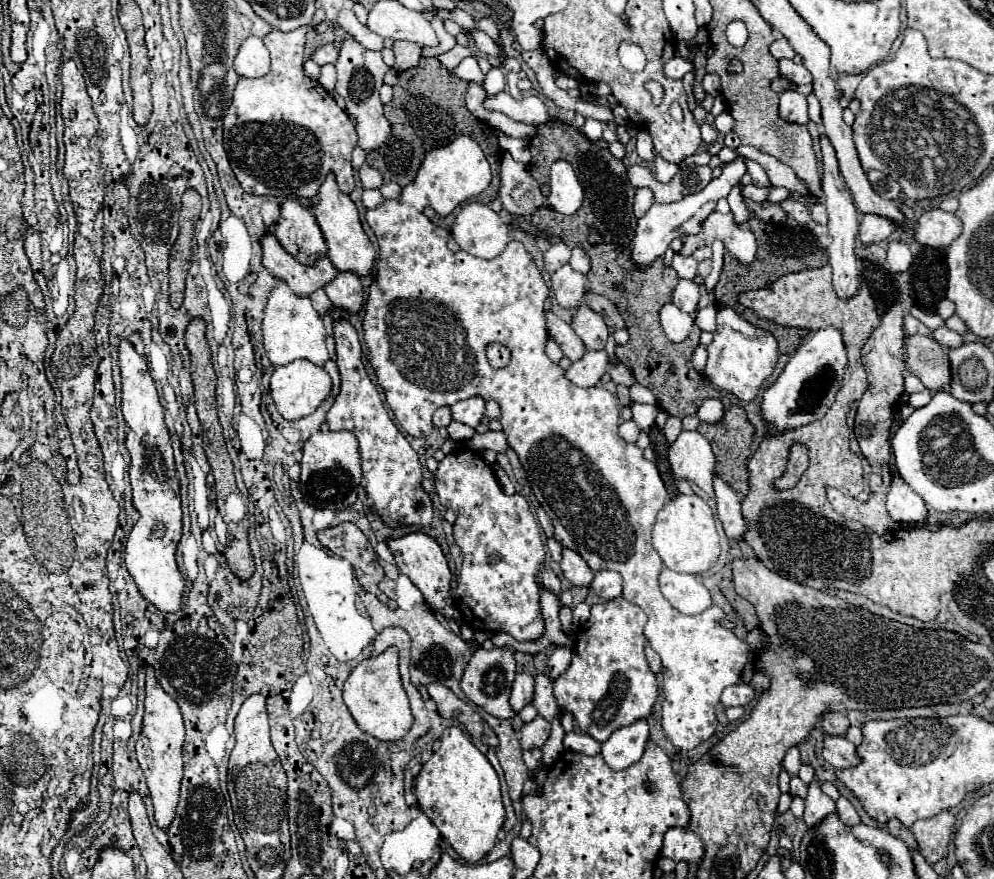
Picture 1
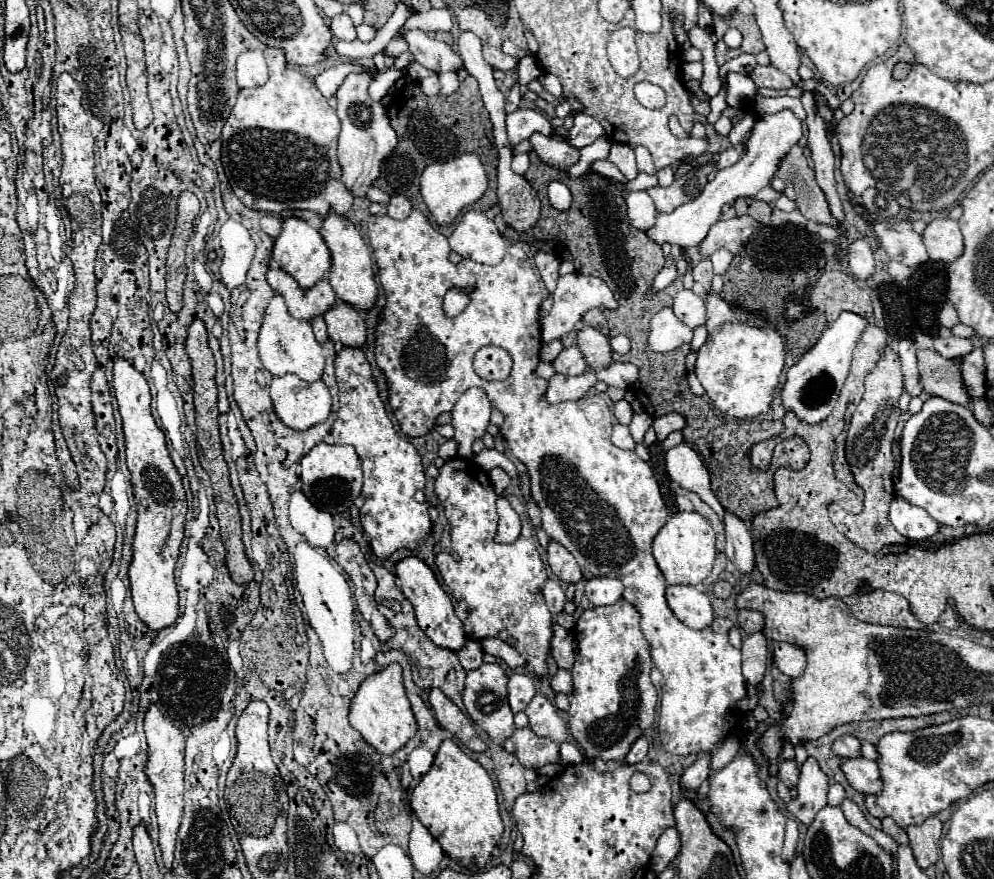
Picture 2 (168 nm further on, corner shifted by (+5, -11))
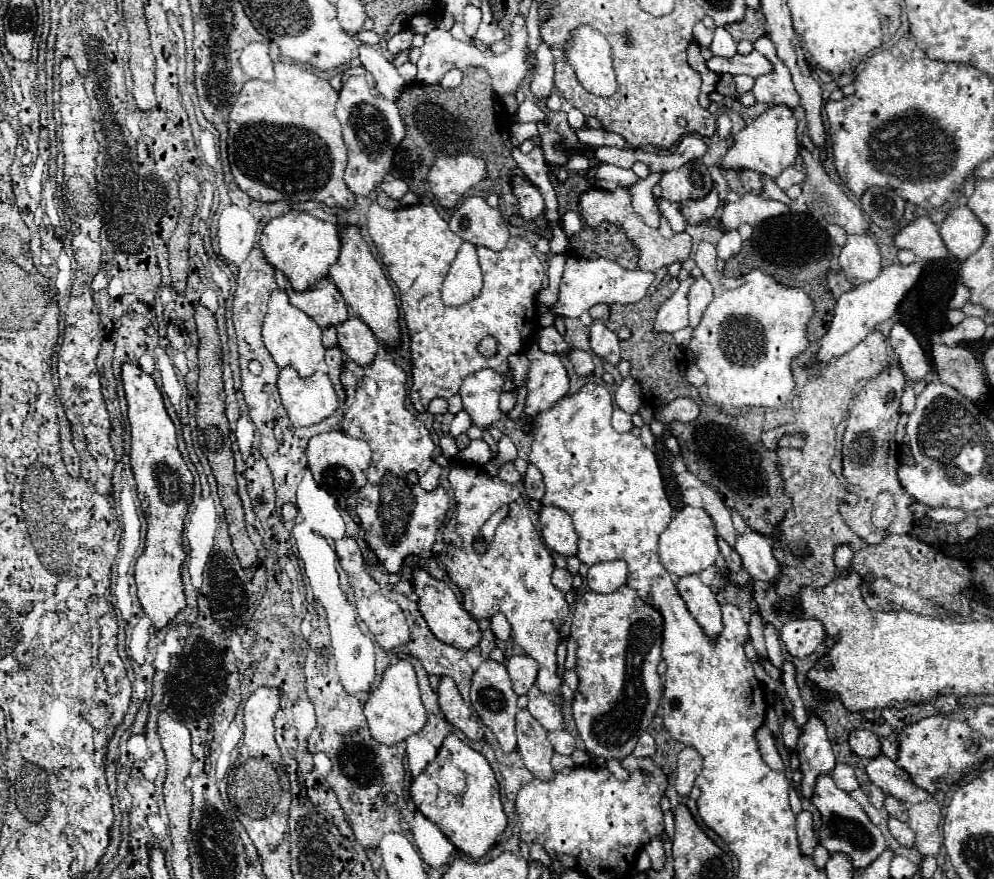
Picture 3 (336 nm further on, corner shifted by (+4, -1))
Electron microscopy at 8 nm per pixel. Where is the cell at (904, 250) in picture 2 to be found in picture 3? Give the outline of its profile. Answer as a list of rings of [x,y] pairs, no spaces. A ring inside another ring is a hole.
[[[919,217],[917,221],[901,229],[895,235],[895,245],[899,249],[911,249],[919,259],[927,259],[927,261],[945,259],[949,255],[939,235],[939,227],[929,217]]]

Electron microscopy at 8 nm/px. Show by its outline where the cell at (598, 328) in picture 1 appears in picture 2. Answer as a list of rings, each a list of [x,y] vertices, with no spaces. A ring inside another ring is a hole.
[[[584,325],[576,335],[578,347],[584,353],[584,359],[588,367],[594,371],[600,371],[612,363],[612,349],[608,343],[608,337],[604,337],[598,329]]]

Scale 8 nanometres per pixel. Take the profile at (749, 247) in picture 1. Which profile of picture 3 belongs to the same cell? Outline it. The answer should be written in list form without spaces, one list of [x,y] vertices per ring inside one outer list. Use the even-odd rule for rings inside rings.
[[[749,193],[749,195],[743,195],[735,203],[727,203],[725,209],[721,211],[719,219],[725,229],[739,229],[743,223],[749,223],[755,227],[757,223],[771,219],[771,217],[779,217],[787,211],[789,211],[789,207],[781,201],[763,199],[761,195]]]

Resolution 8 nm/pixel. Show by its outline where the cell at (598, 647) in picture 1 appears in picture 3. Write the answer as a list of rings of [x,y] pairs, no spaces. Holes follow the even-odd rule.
[[[623,585],[615,593],[601,595],[587,591],[579,597],[573,623],[571,637],[577,641],[577,675],[579,687],[575,691],[573,715],[577,723],[577,731],[585,741],[587,753],[591,757],[605,759],[625,759],[633,753],[637,739],[649,727],[661,699],[661,679],[657,675],[657,665],[661,661],[661,641],[663,641],[663,617],[659,609],[645,603],[631,587]]]

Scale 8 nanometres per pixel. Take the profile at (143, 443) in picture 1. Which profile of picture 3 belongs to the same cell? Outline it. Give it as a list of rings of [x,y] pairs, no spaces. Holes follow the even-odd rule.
[[[125,363],[121,375],[131,421],[131,467],[147,519],[147,547],[135,565],[135,581],[143,611],[153,619],[155,629],[163,629],[185,609],[181,583],[181,565],[187,557],[183,549],[183,521],[193,499],[193,475],[177,449],[175,425],[165,411],[163,395],[153,377],[133,363]]]

